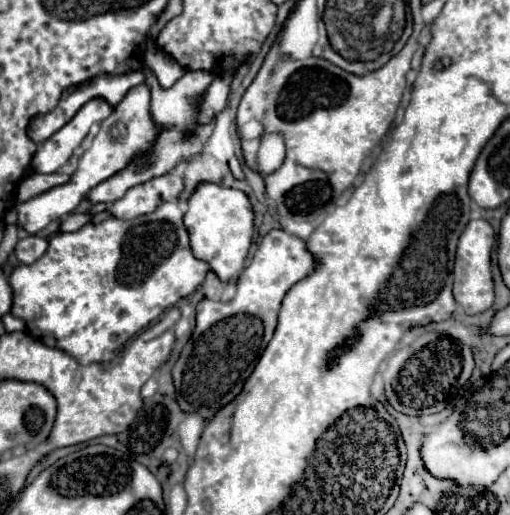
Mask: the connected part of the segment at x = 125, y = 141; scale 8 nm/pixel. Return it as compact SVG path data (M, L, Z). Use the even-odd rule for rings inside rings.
M139 85L135 89L131 89L125 99L113 107L113 113L101 123L101 131L97 133L97 137L93 139L91 147L83 153L77 171L73 173L71 181L59 187L49 189L47 193L41 193L25 203L17 205L17 213L19 213L19 227L23 227L27 233L37 233L41 229L45 229L51 221L61 219L67 213L73 213L73 209L79 205L79 201L101 181L109 179L111 175L115 175L117 171L121 171L135 155L139 155L141 151L147 151L153 143L153 139L157 137L157 127L153 125L151 117L149 117L149 87L147 85Z

